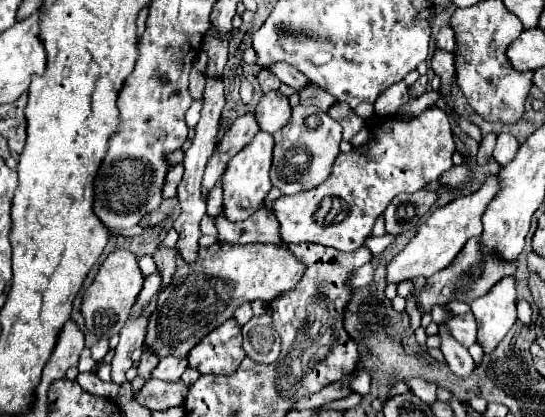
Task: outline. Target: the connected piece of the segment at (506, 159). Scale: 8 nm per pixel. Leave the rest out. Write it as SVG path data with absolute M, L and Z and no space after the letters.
M509 133L497 135L497 145L495 145L493 157L499 165L511 163L511 159L515 159L517 151L519 151L519 141L513 135L509 135Z

